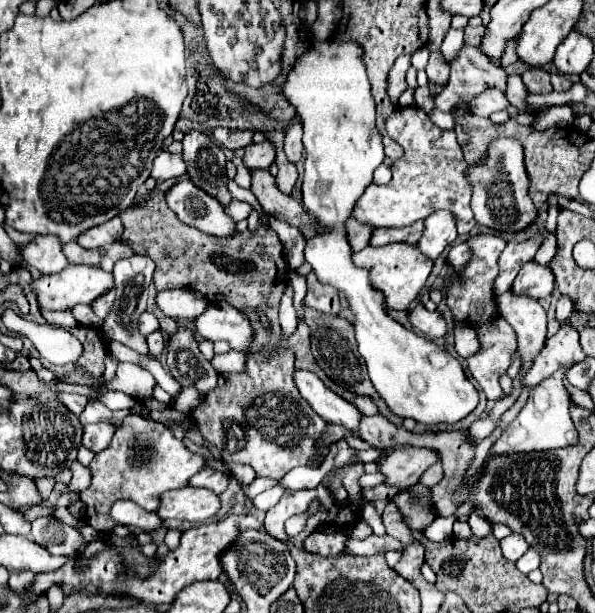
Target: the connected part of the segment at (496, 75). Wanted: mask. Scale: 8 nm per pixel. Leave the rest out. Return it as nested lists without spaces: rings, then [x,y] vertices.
[[[463,45],[463,49],[449,65],[449,87],[443,89],[443,97],[437,97],[437,107],[443,111],[451,109],[451,97],[455,99],[455,103],[469,103],[471,99],[475,99],[475,95],[483,93],[489,87],[505,91],[507,73],[499,65],[493,65],[489,59],[485,59],[485,55],[481,55],[481,51],[473,45]]]

